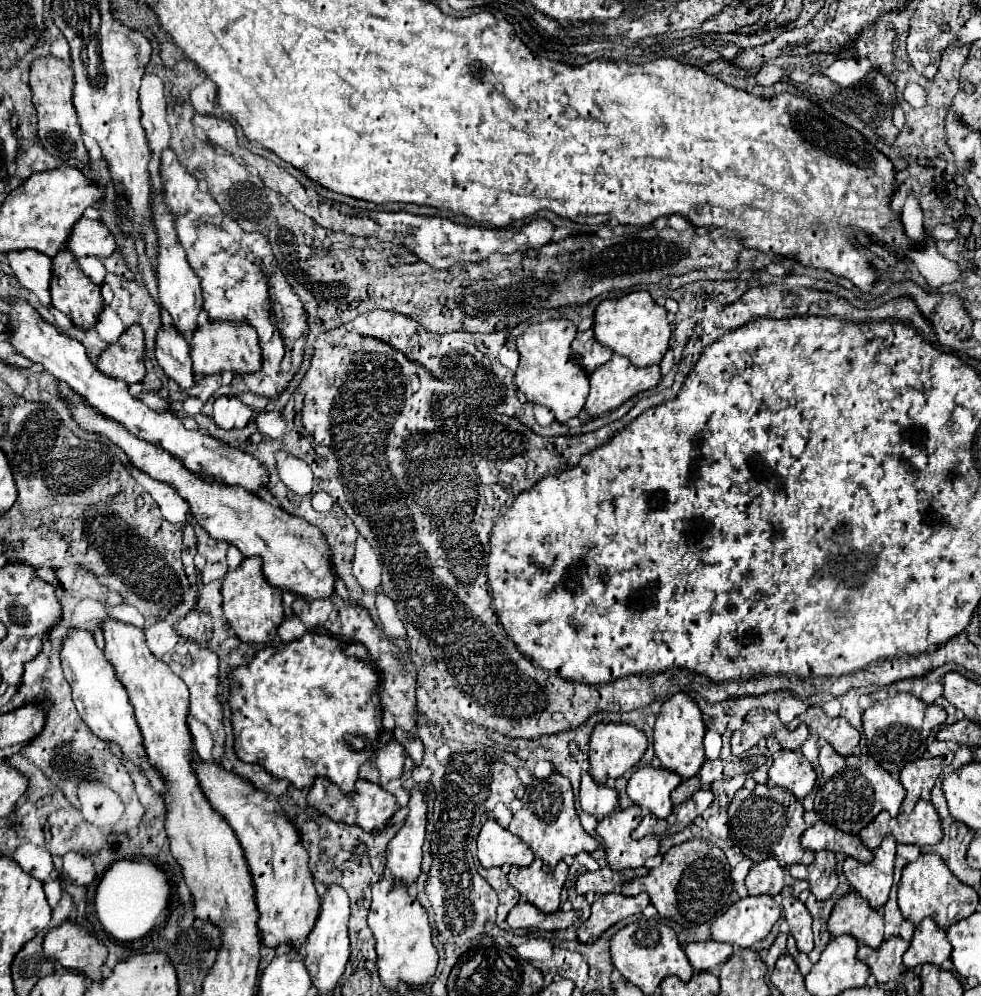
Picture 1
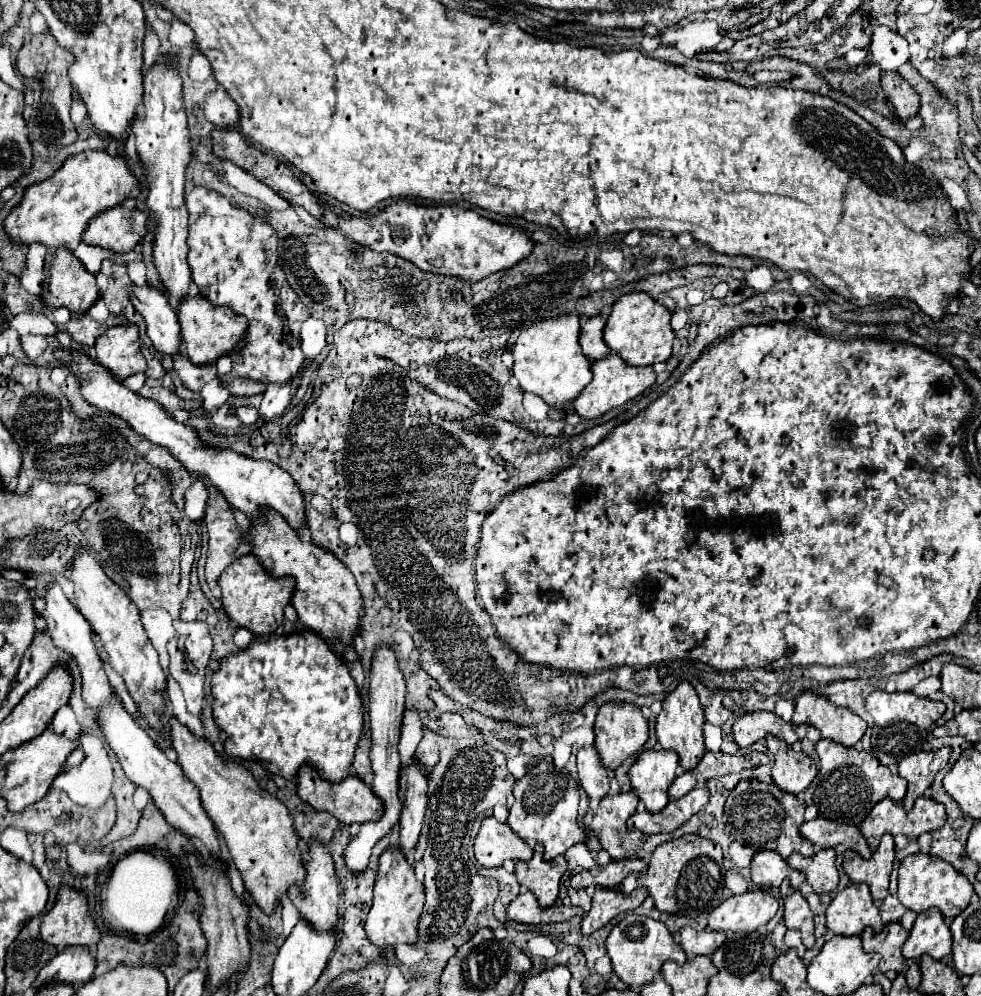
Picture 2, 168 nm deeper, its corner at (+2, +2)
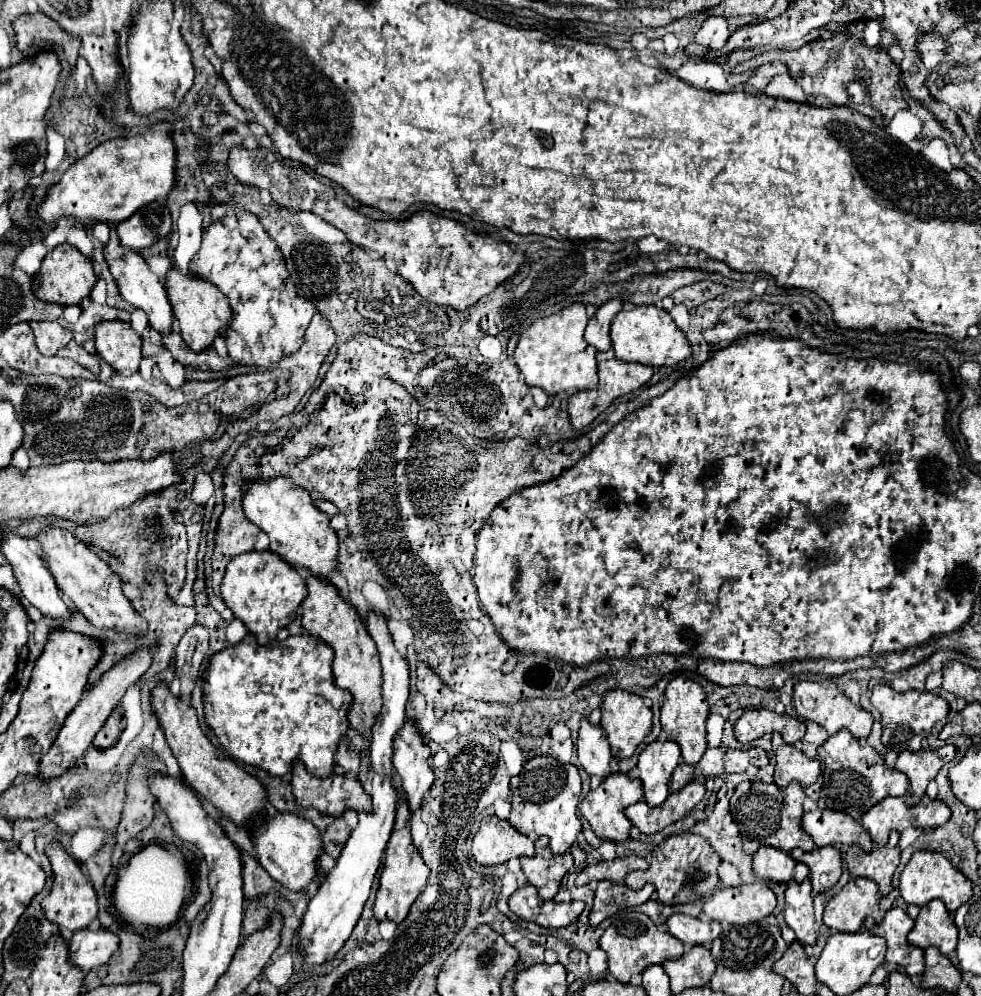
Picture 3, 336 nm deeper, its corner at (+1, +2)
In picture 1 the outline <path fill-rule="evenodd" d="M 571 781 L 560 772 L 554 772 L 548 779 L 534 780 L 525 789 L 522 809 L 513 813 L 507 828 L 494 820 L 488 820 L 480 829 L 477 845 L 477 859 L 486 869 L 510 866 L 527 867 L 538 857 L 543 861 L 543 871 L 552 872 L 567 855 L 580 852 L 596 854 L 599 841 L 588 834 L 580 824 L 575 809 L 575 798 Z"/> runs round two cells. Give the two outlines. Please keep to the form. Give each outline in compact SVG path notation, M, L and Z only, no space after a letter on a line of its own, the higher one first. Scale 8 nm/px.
M554 772L548 779L534 780L525 789L522 797L522 809L513 813L507 829L510 833L526 842L534 856L542 859L543 871L552 872L556 865L567 855L575 856L580 852L596 854L599 841L588 834L580 824L575 809L575 798L571 781L560 772Z
M488 820L478 835L477 859L486 869L510 866L527 867L534 862L534 852L509 829Z

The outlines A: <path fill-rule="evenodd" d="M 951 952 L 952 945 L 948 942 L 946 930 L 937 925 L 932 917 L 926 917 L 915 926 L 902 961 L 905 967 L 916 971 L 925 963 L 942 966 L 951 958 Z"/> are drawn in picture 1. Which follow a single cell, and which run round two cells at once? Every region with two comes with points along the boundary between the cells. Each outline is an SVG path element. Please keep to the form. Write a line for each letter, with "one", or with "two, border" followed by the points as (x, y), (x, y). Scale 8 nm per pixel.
A: one

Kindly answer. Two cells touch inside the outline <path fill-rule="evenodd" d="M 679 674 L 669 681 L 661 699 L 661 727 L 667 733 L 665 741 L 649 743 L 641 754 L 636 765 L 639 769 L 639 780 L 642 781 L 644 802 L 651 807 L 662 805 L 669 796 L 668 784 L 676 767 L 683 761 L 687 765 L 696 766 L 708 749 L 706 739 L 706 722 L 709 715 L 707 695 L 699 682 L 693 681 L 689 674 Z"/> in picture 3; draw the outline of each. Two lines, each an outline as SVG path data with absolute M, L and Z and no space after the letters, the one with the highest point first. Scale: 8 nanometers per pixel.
M679 674L669 681L661 699L661 727L667 733L667 740L674 741L681 749L681 761L696 766L708 749L706 722L709 715L707 695L699 682L693 681L689 674Z
M653 741L641 754L636 765L642 781L644 802L651 807L662 805L669 796L670 777L681 762L681 749L674 741Z

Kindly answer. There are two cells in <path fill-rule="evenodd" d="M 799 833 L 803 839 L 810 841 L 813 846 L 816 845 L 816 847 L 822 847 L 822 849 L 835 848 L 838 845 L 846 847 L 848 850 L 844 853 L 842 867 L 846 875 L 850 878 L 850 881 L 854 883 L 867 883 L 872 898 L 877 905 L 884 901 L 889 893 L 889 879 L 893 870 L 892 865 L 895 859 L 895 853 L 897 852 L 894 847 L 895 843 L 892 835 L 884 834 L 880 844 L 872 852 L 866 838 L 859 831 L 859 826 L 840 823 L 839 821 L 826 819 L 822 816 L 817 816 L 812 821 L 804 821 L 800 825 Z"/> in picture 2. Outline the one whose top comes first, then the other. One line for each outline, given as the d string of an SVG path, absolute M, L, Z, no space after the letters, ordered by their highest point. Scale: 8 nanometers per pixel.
M817 816L812 821L804 821L800 825L799 833L803 839L810 841L813 846L816 845L816 847L822 847L822 849L842 845L849 851L855 851L863 859L869 859L873 855L866 838L859 831L859 826Z
M884 834L872 857L863 859L855 851L844 853L842 867L846 875L854 883L867 883L873 900L877 905L888 895L888 885L895 859L895 843L893 836Z

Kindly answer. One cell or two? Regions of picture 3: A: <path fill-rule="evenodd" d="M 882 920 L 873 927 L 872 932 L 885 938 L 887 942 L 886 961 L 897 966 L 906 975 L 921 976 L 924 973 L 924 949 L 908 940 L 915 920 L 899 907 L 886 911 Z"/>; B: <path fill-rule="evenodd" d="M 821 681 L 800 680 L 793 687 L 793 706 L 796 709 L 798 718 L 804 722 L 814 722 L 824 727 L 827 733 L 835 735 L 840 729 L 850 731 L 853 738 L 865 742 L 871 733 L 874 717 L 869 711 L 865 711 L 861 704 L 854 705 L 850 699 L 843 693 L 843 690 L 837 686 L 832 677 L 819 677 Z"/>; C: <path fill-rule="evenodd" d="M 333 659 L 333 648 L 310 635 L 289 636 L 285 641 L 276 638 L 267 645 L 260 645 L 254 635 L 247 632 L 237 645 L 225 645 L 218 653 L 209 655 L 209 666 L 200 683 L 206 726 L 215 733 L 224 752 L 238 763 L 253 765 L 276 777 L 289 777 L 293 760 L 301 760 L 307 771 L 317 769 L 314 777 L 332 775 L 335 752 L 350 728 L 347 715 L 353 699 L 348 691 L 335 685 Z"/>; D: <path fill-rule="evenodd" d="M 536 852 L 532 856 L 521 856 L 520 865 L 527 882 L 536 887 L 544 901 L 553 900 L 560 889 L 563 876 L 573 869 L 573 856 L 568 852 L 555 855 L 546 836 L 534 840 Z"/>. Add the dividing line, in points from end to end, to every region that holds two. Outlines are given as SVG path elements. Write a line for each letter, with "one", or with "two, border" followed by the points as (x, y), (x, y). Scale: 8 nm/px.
A: one
B: one
C: one
D: one

